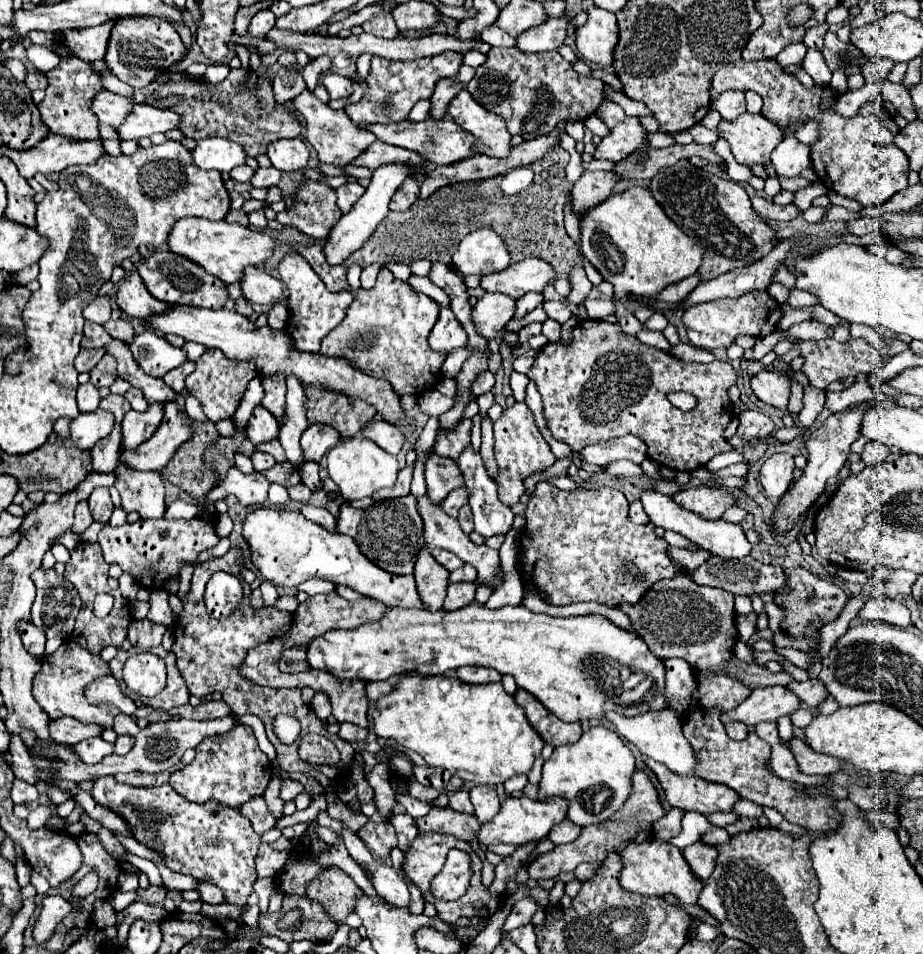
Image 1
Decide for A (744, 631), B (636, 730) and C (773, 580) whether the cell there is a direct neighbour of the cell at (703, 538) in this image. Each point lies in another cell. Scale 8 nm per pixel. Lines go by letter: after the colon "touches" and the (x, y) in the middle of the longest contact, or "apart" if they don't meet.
A: apart
B: apart
C: touches (729, 557)

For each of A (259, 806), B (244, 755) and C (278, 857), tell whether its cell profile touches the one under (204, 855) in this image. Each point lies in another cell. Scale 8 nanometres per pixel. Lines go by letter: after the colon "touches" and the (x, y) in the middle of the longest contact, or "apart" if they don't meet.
A: touches (249, 822)
B: touches (200, 802)
C: touches (256, 859)

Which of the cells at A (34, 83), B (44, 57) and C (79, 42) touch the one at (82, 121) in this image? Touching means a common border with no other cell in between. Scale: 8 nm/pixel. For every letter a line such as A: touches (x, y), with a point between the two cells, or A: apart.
A: touches (47, 81)
B: touches (53, 68)
C: touches (80, 58)

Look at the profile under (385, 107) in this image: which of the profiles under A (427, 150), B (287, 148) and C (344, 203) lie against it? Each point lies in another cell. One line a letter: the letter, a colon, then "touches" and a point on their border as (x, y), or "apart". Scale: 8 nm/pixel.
A: touches (386, 122)
B: apart
C: apart

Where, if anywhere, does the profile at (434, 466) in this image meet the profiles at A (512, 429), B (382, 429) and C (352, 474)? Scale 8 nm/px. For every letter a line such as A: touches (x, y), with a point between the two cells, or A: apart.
A: apart
B: apart
C: apart

